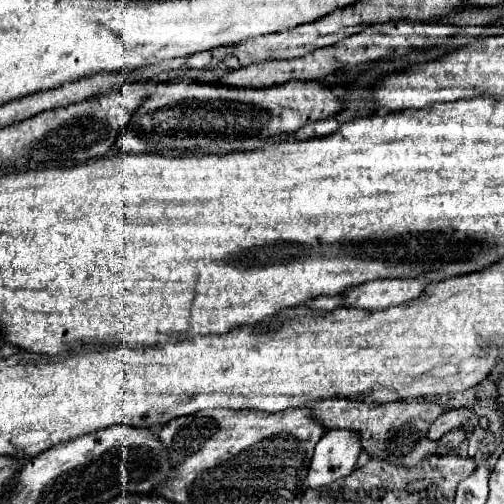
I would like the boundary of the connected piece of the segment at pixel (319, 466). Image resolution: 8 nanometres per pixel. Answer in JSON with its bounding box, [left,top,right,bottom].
[305,429,359,489]

